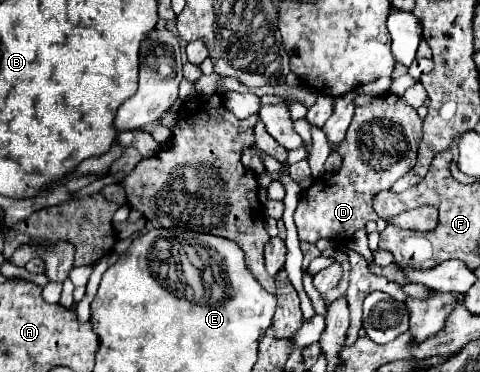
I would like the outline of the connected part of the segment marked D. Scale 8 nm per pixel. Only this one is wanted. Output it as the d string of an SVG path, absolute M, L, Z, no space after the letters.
M384 94L366 106L358 106L346 138L338 148L344 158L342 168L334 174L322 174L300 194L300 202L294 212L298 238L308 244L316 244L320 238L348 242L356 230L366 226L366 222L378 220L372 210L372 198L378 192L388 190L402 174L406 174L406 170L414 166L420 140L422 120L404 96Z

